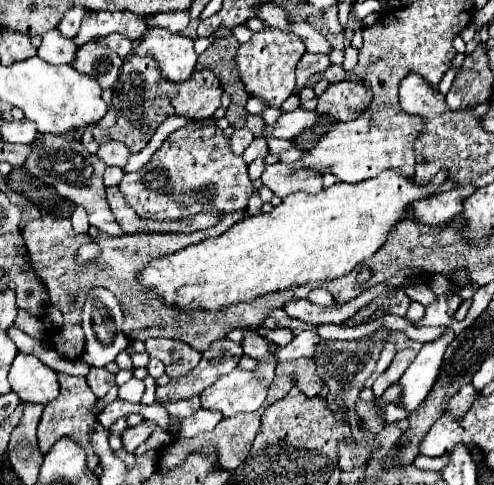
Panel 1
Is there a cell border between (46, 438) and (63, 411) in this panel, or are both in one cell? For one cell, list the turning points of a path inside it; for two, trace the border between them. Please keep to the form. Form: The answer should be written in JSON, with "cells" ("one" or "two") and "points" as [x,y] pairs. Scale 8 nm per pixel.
{"cells":"one","points":[[52,424]]}

